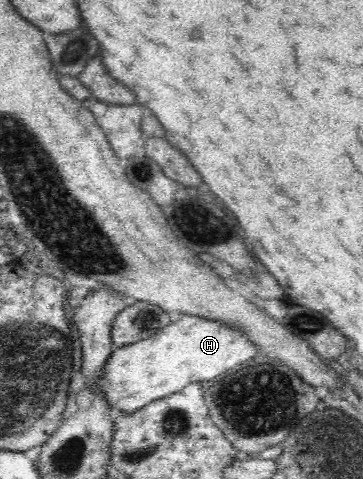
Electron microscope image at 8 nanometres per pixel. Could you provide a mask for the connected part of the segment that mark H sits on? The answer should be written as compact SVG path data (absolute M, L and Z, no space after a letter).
M180 313L174 322L154 336L114 349L105 366L105 380L101 382L105 397L114 413L122 410L134 412L147 403L182 390L190 383L212 380L240 362L258 356L260 346L245 331L238 324Z

